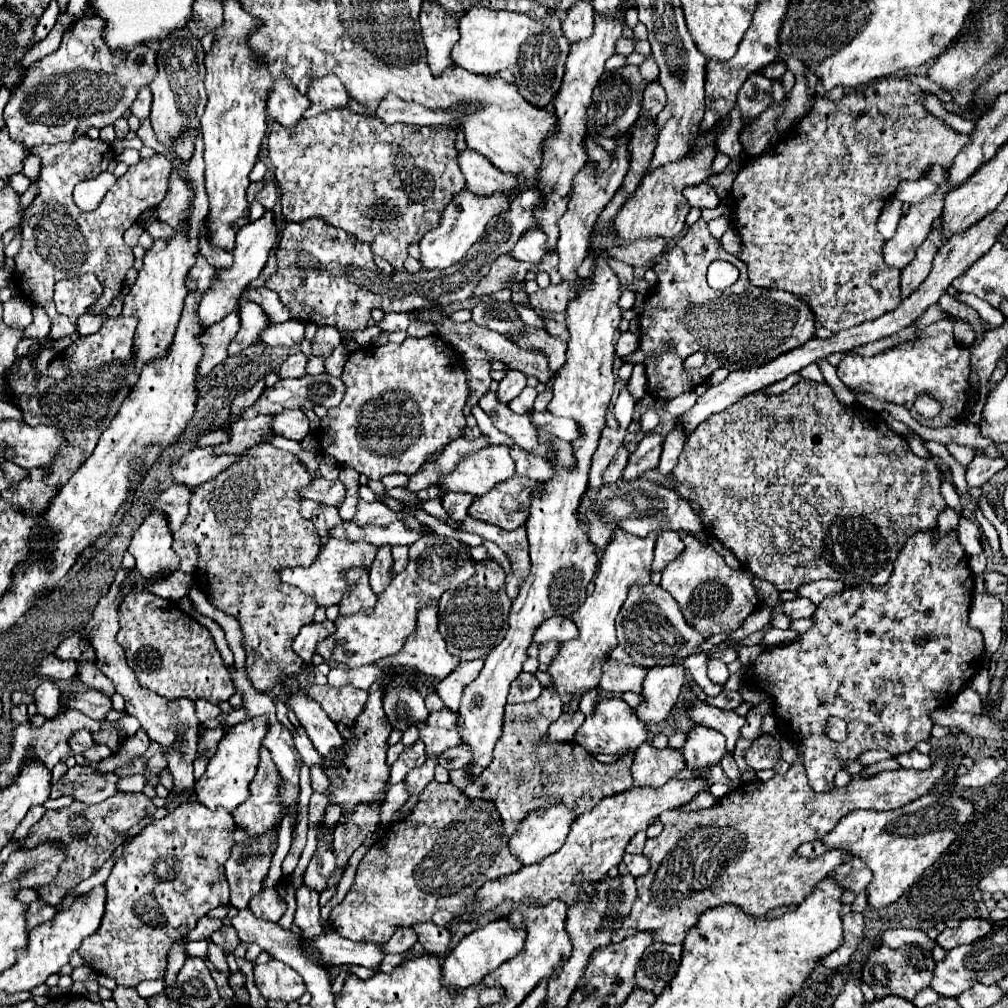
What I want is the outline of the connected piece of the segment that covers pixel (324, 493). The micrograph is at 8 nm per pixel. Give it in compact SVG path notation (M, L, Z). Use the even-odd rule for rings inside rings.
M315 476L309 486L303 486L299 490L299 496L315 500L315 502L321 502L321 504L337 506L345 498L345 488L343 488L343 484L339 480L329 482L325 478L321 478L321 476Z

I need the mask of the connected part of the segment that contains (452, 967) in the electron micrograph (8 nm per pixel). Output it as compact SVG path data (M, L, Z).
M499 920L495 924L477 928L475 932L463 936L463 940L459 940L459 944L443 960L443 980L441 982L447 988L467 988L467 986L479 984L499 964L511 960L511 956L515 956L519 948L523 948L523 930L511 928L507 920Z

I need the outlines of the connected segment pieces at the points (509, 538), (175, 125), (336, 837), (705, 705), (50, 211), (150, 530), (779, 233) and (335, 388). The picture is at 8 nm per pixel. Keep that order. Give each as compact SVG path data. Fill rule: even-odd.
M467 516L463 522L447 522L451 528L459 530L459 532L475 532L485 540L493 540L509 558L511 562L511 570L505 576L505 592L507 596L513 600L519 594L519 582L525 580L527 572L529 572L529 550L527 550L527 540L525 540L525 526L517 528L517 530L503 530L503 528L495 528L491 524L479 524L477 520L471 520L471 516Z
M179 28L171 34L167 34L161 40L161 46L157 50L157 76L151 82L153 90L153 108L151 108L151 124L153 130L169 150L171 142L183 128L199 128L199 118L205 110L207 96L203 88L205 80L205 52L201 48L201 42L197 36L191 34L189 28Z
M375 804L375 808L357 808L351 812L351 816L343 816L333 832L333 854L337 858L337 868L327 880L327 888L337 886L343 868L351 854L365 842L367 836L371 836L379 824L379 810L381 806Z
M699 700L687 706L687 718L699 726L721 732L727 738L727 752L733 754L735 742L739 738L741 726L745 724L745 718L737 716L733 710L721 710L721 708L711 706L709 702L699 702Z
M81 136L71 144L45 144L39 148L31 148L31 154L41 158L41 172L35 180L39 192L21 218L23 240L19 254L13 258L13 280L25 298L35 300L39 306L45 308L47 316L51 318L51 332L47 336L57 340L75 332L75 320L71 320L69 316L61 316L55 310L55 280L93 272L105 290L103 296L99 296L99 304L95 304L95 314L107 308L111 300L119 296L125 282L125 274L135 260L131 248L123 240L123 234L129 226L139 222L139 216L145 210L157 208L159 202L165 198L167 180L173 166L163 154L155 154L153 158L141 160L139 164L131 166L121 178L117 178L115 186L105 194L97 210L81 212L71 198L73 186L81 180L95 178L107 170L107 162L115 158L111 144Z
M151 512L129 544L129 552L133 554L143 580L169 578L179 570L179 556L171 550L171 542L173 536L163 514Z
M887 78L887 80L879 80L879 84L873 84L869 88L859 88L859 90L853 90L853 92L845 94L841 102L831 102L827 98L817 96L811 110L807 112L807 116L801 122L797 122L797 126L793 128L793 132L789 136L781 138L785 142L773 144L763 154L753 156L751 160L747 160L743 164L743 168L739 170L739 174L735 176L735 180L733 180L733 188L731 188L731 198L735 202L733 222L737 226L733 230L737 230L737 234L741 236L741 252L737 254L737 258L747 264L751 284L759 286L759 288L777 288L777 290L785 290L785 292L795 294L799 300L803 300L811 308L817 324L825 326L833 334L839 332L839 330L853 328L861 322L875 320L875 318L883 316L885 312L895 310L901 304L901 298L899 298L901 270L891 268L889 264L885 264L885 260L883 260L885 238L877 230L877 218L879 218L879 212L883 208L883 202L887 202L887 198L891 198L895 194L897 186L903 180L923 178L925 172L929 170L929 166L941 164L943 168L947 168L947 164L951 164L951 160L963 150L963 146L969 140L969 134L959 134L949 124L945 124L941 118L933 116L923 106L921 94L923 94L923 90L919 86L915 86L915 84L911 84L903 78Z
M319 374L319 376L303 376L303 378L295 378L295 380L279 380L273 388L267 388L261 398L245 408L241 412L239 418L255 418L257 414L279 414L287 408L313 408L315 404L321 404L325 408L333 408L335 404L339 404L339 400L343 398L345 390L343 390L343 380L341 378L335 378L331 374Z

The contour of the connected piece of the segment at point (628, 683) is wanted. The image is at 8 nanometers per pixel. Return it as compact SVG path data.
M607 658L601 670L599 688L609 694L623 694L623 692L641 692L641 684L645 680L647 670L641 666L629 666L617 660Z

